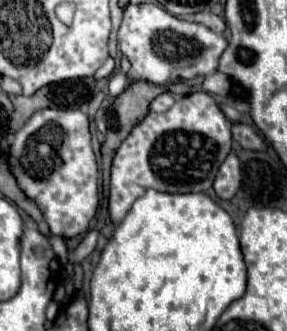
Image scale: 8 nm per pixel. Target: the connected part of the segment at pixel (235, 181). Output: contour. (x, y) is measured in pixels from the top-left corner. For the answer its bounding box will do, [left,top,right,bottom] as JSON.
[213,153,241,199]

